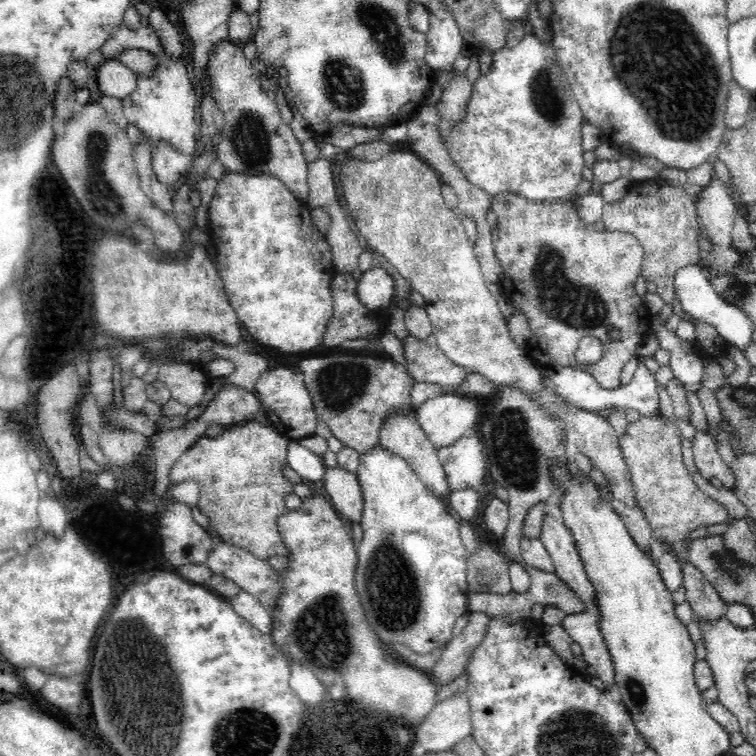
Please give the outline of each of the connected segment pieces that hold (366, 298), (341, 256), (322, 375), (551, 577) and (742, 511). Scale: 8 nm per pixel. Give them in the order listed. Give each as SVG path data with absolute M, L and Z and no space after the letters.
M372 268L358 280L358 298L372 312L384 314L396 294L396 280L384 268Z
M318 158L308 162L308 186L310 186L310 194L306 204L314 210L314 208L324 208L330 216L332 216L332 224L328 230L328 244L332 250L332 264L334 270L338 270L338 274L350 274L358 268L360 264L360 254L366 250L366 246L362 244L362 240L354 234L352 224L348 220L348 212L344 208L344 204L340 204L340 196L336 192L336 182L334 182L334 172L332 172L332 162L326 158Z
M336 348L332 356L300 360L300 370L310 390L316 416L332 430L332 436L358 454L380 446L380 426L390 412L412 406L412 376L406 372L406 366L394 362L390 356L376 358L362 354L362 350Z
M502 388L502 396L500 402L496 404L494 412L490 414L488 420L484 420L484 424L480 426L482 436L484 436L484 448L486 448L486 458L488 458L488 470L490 476L496 484L504 486L508 490L508 506L510 506L510 520L508 520L508 530L502 538L504 542L504 554L508 560L518 562L532 578L530 590L526 594L516 594L510 592L506 596L496 596L496 594L480 594L480 592L470 592L468 594L468 612L484 612L496 618L506 618L512 616L514 620L522 620L522 622L530 622L534 620L532 616L532 606L540 604L540 606L556 606L560 610L564 610L566 616L576 616L580 612L586 612L586 604L576 596L576 592L564 584L562 578L558 578L558 574L536 574L522 558L522 540L526 538L522 528L524 528L524 520L530 512L532 506L546 502L552 494L556 494L558 484L554 484L554 480L550 478L550 468L548 468L548 458L550 454L556 454L558 458L568 456L564 450L564 444L560 444L562 436L566 434L564 424L560 420L550 420L550 416L546 412L542 412L542 408L538 408L534 404L534 400L530 400L530 396L526 396L526 392L520 392L518 388Z
M684 438L684 464L688 464L688 472L692 472L692 476L696 476L696 484L700 484L700 488L704 488L704 492L708 492L708 498L718 502L720 506L728 508L728 516L732 516L732 520L744 520L748 516L748 508L738 500L734 490L726 490L726 488L718 490L698 474L696 462L694 462L692 442L686 438Z

